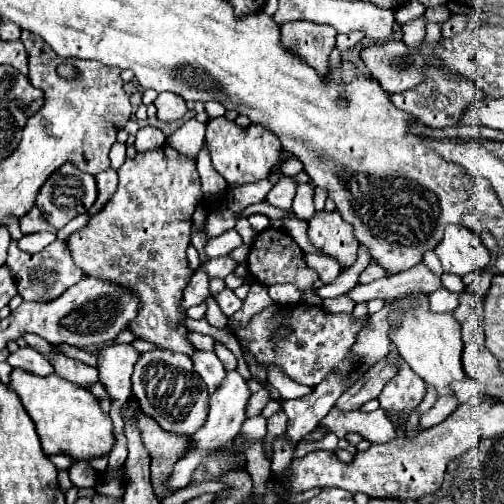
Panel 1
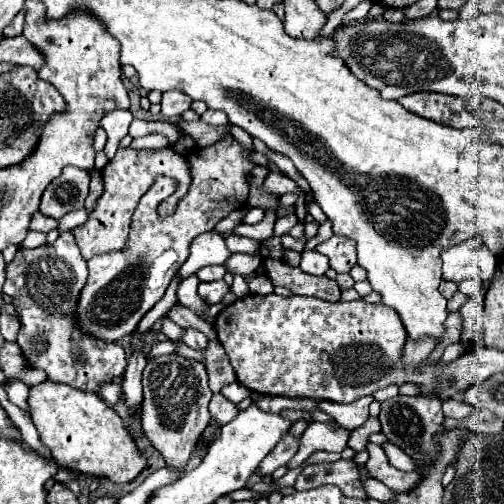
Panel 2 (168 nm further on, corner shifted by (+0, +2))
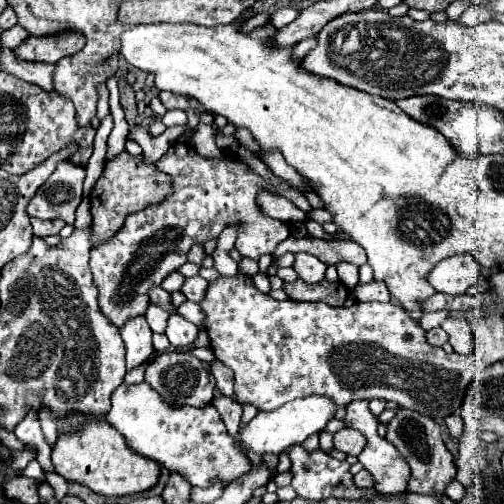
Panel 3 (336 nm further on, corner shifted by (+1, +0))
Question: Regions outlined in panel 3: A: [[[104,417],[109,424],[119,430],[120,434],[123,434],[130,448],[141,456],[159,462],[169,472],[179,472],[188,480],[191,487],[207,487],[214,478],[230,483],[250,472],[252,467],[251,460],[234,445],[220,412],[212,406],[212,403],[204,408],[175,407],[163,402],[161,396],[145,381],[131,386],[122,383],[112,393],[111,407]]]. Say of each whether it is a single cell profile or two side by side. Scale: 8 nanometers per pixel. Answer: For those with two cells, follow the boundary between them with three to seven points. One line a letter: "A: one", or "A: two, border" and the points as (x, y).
A: one

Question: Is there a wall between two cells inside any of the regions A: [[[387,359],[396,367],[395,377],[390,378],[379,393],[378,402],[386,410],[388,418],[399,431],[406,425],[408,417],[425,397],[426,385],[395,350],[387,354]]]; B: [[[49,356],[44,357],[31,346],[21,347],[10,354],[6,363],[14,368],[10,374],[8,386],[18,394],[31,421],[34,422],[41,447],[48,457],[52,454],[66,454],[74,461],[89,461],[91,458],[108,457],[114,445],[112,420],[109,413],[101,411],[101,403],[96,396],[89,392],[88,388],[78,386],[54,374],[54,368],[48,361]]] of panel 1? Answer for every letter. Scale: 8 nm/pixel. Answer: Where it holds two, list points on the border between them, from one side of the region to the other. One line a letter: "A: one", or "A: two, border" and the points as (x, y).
A: one
B: two, border (14, 369), (25, 369), (30, 373), (41, 376), (53, 373)

